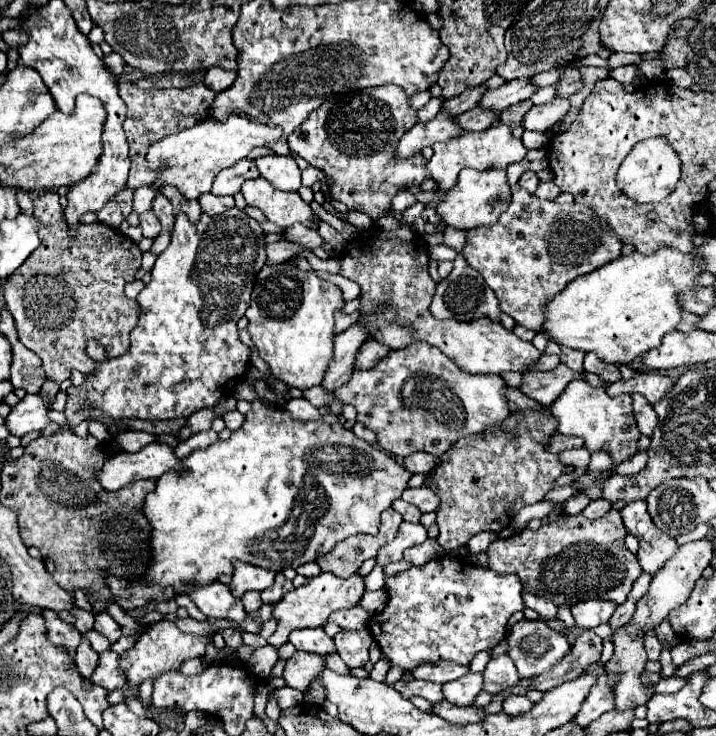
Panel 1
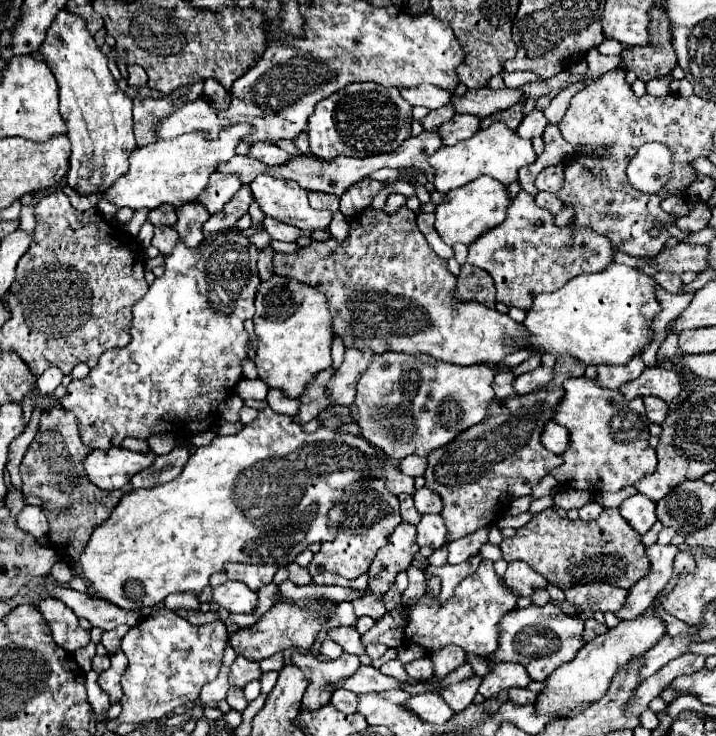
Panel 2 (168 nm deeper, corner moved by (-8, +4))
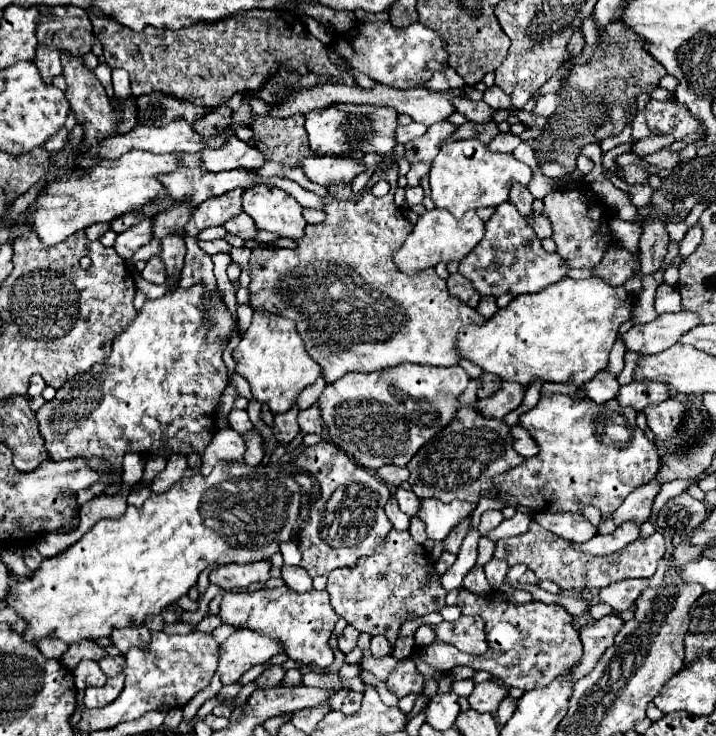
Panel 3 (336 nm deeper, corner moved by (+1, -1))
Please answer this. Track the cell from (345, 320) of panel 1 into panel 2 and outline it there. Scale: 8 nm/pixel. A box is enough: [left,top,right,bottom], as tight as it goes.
[332,337,346,369]

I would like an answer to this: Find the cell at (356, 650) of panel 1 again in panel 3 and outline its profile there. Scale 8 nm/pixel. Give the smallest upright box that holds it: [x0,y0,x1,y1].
[371,636,391,658]

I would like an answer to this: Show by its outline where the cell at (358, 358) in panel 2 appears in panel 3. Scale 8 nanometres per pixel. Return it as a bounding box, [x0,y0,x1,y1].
[299,406,323,434]

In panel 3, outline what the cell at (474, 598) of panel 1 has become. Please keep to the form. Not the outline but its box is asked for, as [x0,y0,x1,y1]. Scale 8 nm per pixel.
[437,616,487,656]

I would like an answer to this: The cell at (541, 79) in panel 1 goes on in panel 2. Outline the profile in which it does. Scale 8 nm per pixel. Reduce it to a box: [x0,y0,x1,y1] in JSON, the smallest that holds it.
[500,71,542,87]

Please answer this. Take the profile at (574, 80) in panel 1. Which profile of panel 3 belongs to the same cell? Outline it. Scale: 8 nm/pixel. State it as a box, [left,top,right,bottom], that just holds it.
[483,86,511,110]

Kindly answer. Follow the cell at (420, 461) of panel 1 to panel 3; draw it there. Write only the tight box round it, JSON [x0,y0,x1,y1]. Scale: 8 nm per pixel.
[377,466,409,488]

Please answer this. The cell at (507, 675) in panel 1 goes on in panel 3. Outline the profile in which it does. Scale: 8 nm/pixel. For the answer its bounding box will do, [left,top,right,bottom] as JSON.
[469,682,507,712]

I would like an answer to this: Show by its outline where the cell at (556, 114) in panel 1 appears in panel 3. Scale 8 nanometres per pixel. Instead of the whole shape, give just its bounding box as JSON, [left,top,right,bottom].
[487,134,521,152]

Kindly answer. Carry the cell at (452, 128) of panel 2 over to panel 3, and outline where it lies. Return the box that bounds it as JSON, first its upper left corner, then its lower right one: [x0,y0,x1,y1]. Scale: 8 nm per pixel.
[404,120,455,186]

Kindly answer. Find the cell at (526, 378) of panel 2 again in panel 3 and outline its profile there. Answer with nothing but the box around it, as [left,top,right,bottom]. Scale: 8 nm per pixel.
[475,382,525,418]

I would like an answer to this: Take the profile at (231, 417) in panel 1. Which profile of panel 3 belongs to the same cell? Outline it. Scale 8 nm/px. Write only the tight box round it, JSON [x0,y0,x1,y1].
[229,410,253,434]

